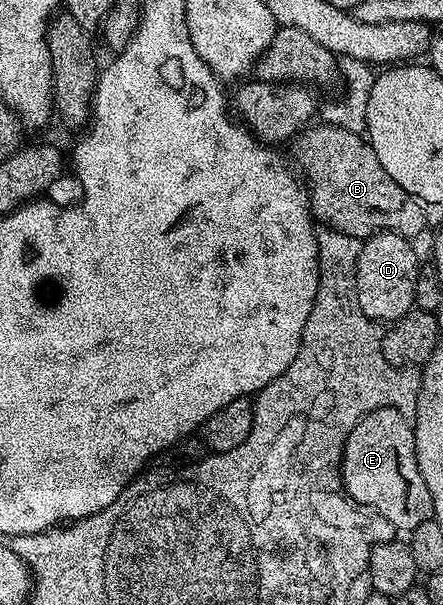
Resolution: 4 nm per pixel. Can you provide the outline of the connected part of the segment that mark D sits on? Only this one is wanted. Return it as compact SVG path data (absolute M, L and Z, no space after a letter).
M373 234L361 245L356 265L356 299L362 312L374 323L391 324L412 313L415 307L415 278L420 266L411 241L400 234Z

